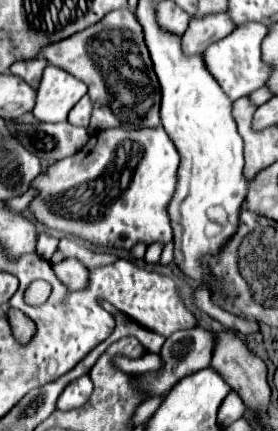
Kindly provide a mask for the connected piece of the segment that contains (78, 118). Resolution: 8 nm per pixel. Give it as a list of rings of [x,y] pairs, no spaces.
[[[84,96],[84,98],[80,98],[80,102],[70,110],[70,114],[68,114],[68,122],[74,124],[74,126],[84,126],[84,128],[88,128],[90,112],[92,112],[90,98]]]

